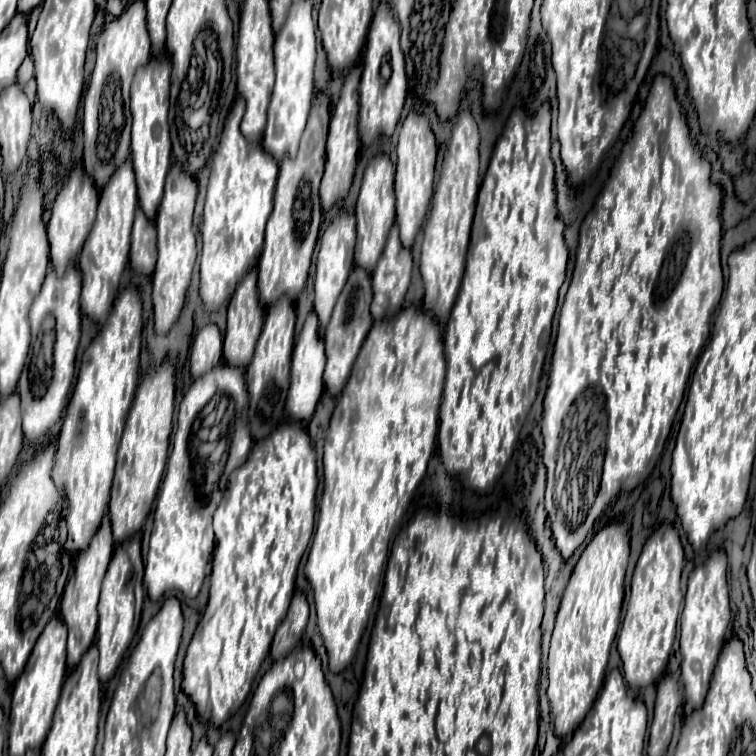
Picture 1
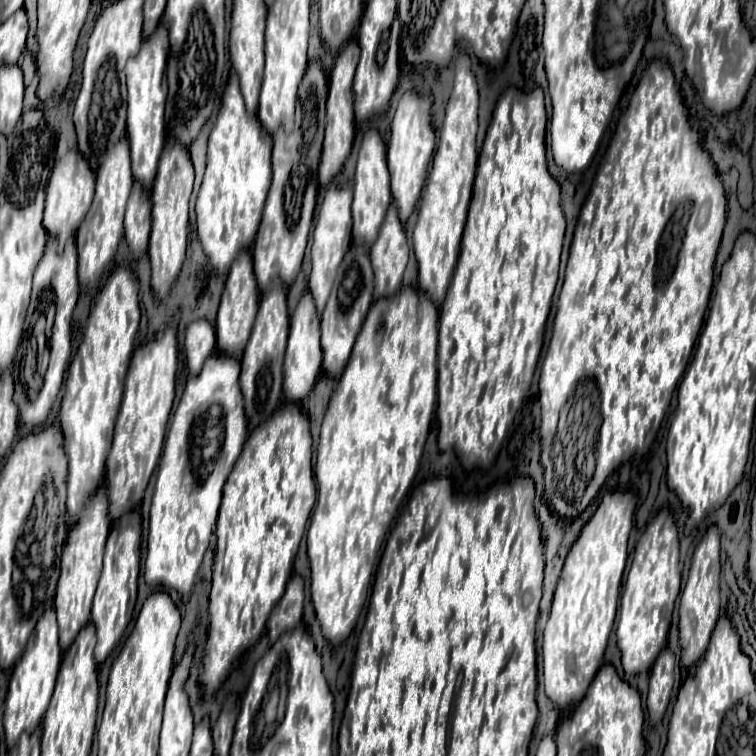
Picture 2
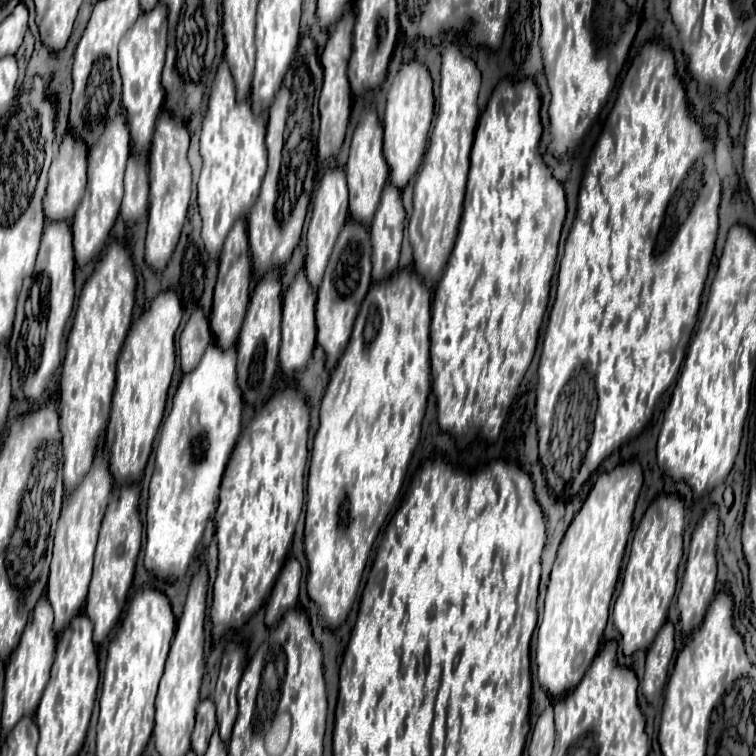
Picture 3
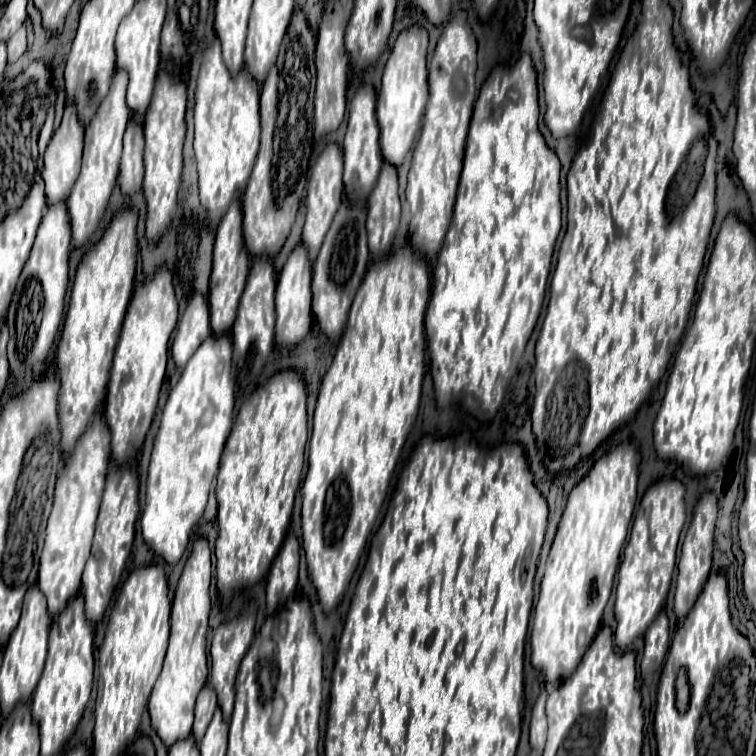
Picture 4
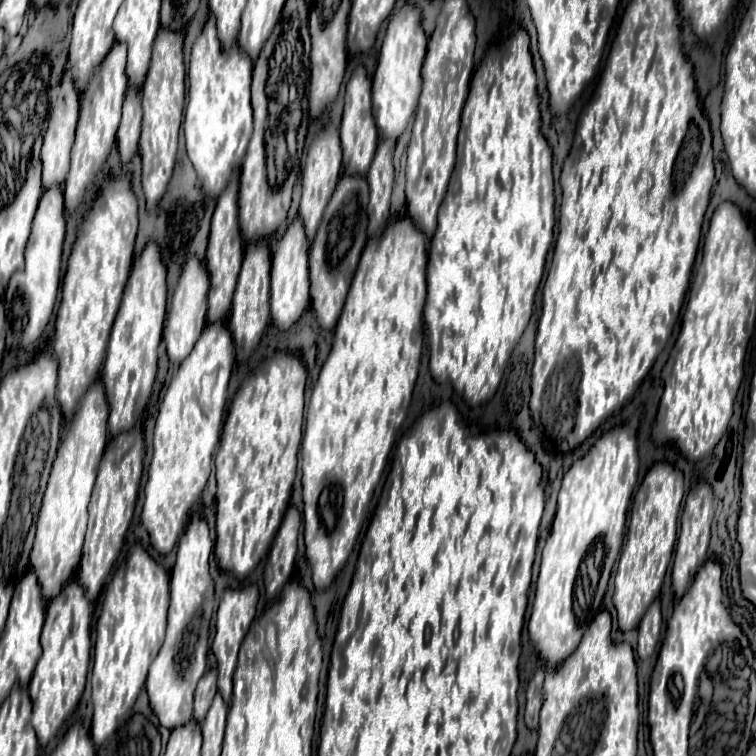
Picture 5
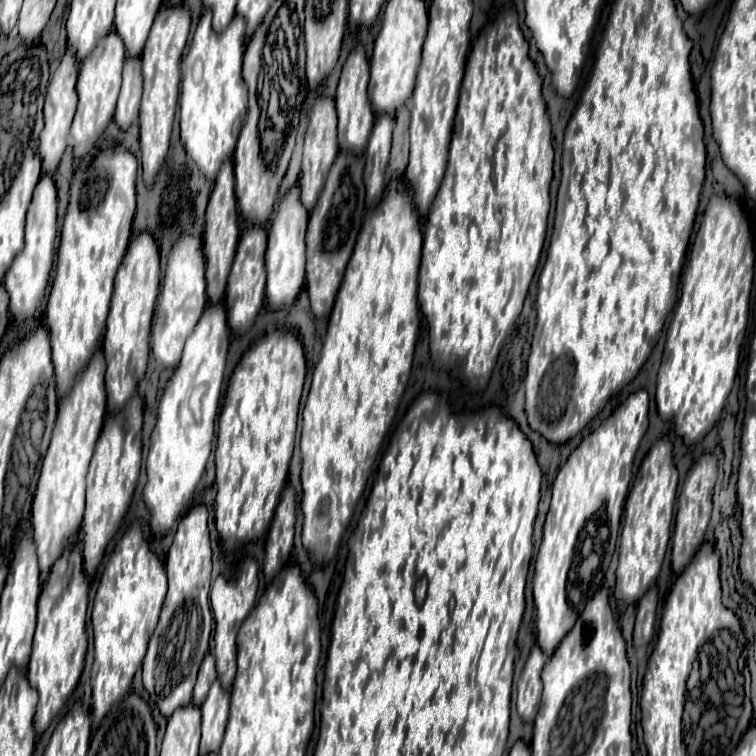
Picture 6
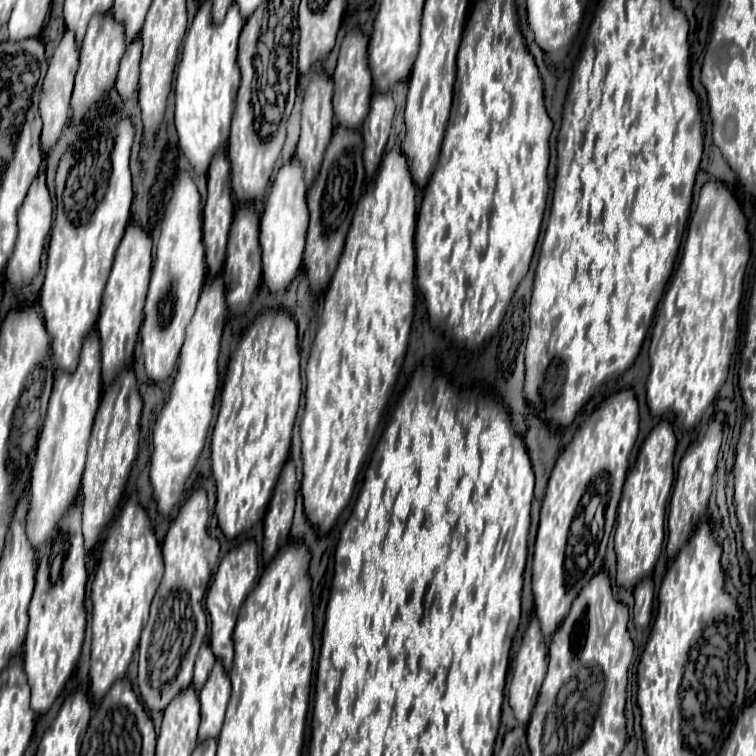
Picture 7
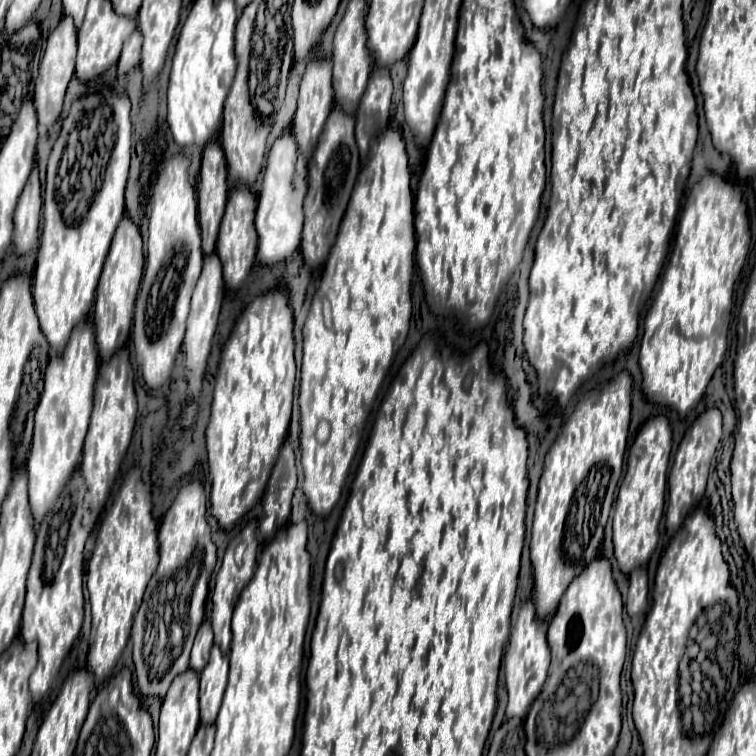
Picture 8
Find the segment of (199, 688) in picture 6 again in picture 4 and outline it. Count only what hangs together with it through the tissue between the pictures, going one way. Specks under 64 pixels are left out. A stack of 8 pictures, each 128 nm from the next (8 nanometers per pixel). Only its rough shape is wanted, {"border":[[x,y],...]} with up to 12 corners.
{"border":[[204,686],[196,700],[192,736],[196,744],[204,736],[216,710],[216,694]]}

